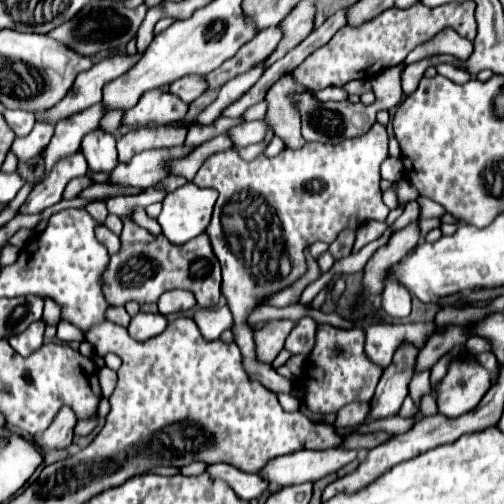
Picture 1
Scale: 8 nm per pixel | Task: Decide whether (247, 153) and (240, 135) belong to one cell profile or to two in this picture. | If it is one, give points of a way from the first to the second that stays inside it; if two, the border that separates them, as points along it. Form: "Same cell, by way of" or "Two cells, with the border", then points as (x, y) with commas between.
Two cells, with the border (236, 148), (242, 148), (245, 146), (250, 146), (262, 142), (264, 140), (264, 137), (266, 136), (266, 133), (268, 132), (269, 126)

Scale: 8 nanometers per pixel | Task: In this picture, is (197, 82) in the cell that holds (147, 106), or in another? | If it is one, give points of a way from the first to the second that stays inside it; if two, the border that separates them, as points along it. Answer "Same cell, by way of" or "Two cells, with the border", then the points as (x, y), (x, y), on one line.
Two cells, with the border (166, 89), (171, 94), (178, 96), (185, 104), (188, 105)

